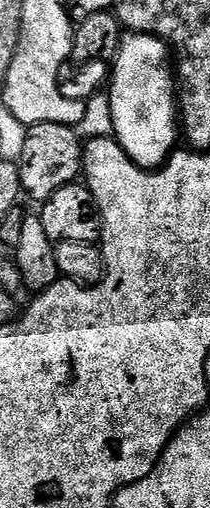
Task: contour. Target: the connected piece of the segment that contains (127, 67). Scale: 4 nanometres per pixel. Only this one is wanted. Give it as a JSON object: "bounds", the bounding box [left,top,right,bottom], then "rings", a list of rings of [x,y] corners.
{"bounds":[107,33,179,172],"rings":[[[126,33],[111,66],[108,92],[107,107],[113,112],[113,134],[115,141],[125,149],[125,155],[136,166],[150,172],[164,166],[174,153],[177,138],[179,142],[179,102],[175,97],[175,70],[171,65],[170,47],[154,34]]]}

